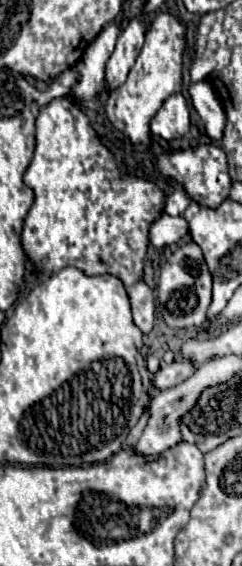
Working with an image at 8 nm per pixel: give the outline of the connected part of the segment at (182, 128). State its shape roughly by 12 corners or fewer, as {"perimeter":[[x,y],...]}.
{"perimeter":[[183,94],[169,96],[151,120],[163,140],[185,136],[190,112]]}

